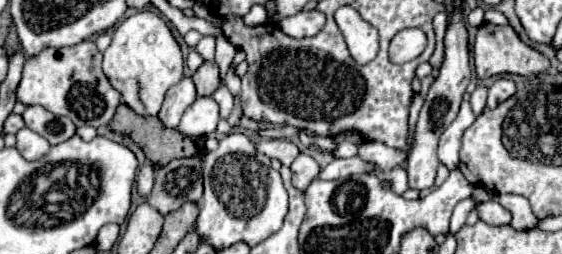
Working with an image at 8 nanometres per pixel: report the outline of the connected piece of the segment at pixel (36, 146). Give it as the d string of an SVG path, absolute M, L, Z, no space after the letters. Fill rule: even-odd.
M21 128L17 132L17 150L23 154L23 158L39 160L41 156L45 156L49 152L49 148L51 148L51 144L43 136L35 134L33 130Z

